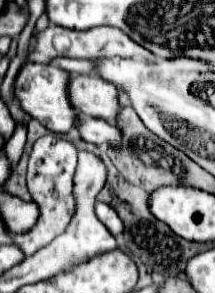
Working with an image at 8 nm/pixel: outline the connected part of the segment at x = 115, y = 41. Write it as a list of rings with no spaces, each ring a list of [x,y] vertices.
[[[51,24],[47,30],[43,30],[37,36],[37,48],[29,54],[31,62],[51,62],[55,56],[67,56],[67,58],[87,58],[87,60],[95,60],[95,58],[143,58],[147,62],[155,62],[155,56],[145,50],[143,46],[135,44],[125,32],[121,32],[119,28],[111,28],[111,26],[103,26],[103,28],[93,28],[93,30],[85,30],[85,32],[75,32],[75,30],[67,30],[67,28],[59,28],[55,24]]]

